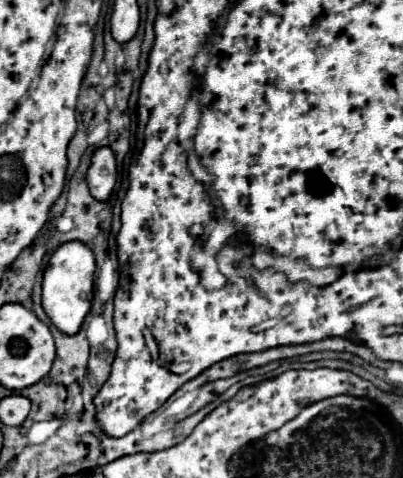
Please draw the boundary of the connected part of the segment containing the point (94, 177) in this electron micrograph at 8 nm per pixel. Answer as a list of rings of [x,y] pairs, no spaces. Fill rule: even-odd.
[[[102,147],[94,153],[92,157],[92,165],[88,169],[88,187],[90,193],[98,199],[98,201],[108,201],[112,195],[112,189],[116,185],[118,173],[116,173],[116,157],[112,153],[112,149]]]

